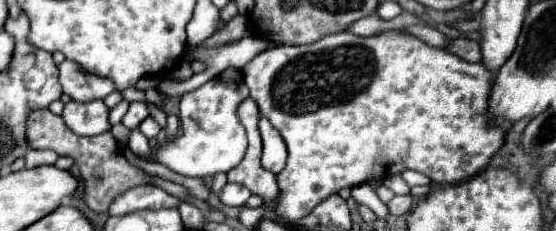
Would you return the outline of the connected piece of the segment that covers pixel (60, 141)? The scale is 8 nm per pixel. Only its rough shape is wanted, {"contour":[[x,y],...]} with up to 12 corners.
{"contour":[[50,109],[28,113],[32,149],[74,159],[96,213],[148,183],[114,135],[74,135]]}

